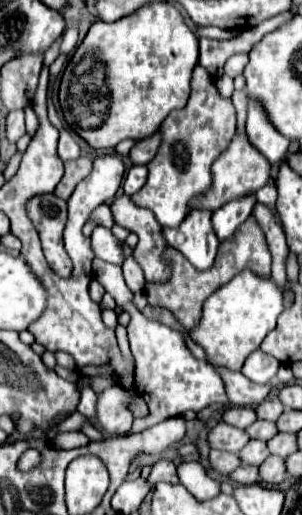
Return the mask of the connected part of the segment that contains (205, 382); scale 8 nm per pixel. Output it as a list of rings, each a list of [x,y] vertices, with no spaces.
[[[101,258],[93,260],[93,272],[99,284],[105,288],[107,294],[111,294],[117,302],[117,306],[131,316],[131,322],[127,326],[131,352],[135,358],[135,390],[143,396],[143,400],[149,406],[149,416],[145,420],[137,420],[131,426],[131,432],[141,432],[157,422],[163,422],[165,418],[181,416],[185,410],[199,412],[211,404],[229,404],[225,384],[219,376],[219,372],[209,366],[205,360],[197,360],[191,350],[185,344],[183,332],[177,328],[169,328],[161,322],[145,318],[133,304],[133,292],[127,288],[121,266],[105,262]]]

